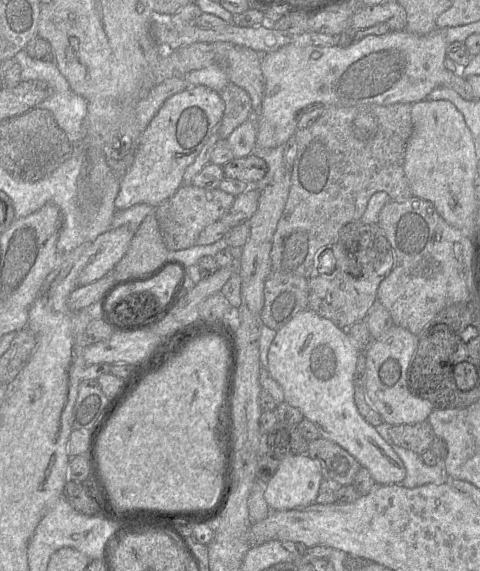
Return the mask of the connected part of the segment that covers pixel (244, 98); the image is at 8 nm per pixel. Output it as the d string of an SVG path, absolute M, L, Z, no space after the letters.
M229 82L220 92L225 109L219 129L219 138L227 139L235 128L253 117L248 93Z

